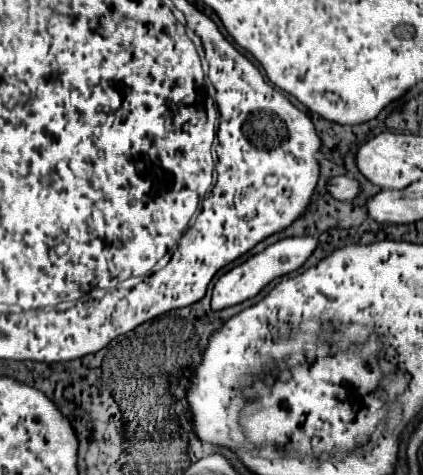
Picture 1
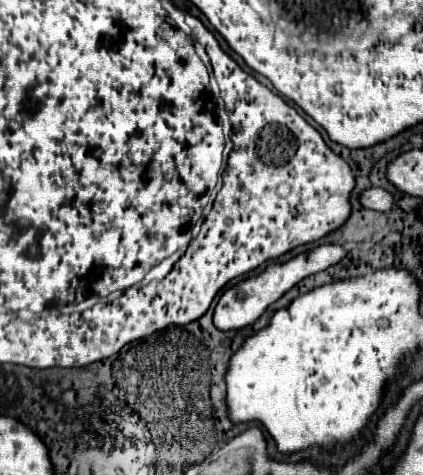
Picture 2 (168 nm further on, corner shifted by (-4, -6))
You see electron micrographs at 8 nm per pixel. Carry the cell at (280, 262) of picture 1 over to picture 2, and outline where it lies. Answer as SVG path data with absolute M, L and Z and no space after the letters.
M322 244L314 250L310 250L308 254L298 254L296 258L292 258L290 262L286 264L272 264L268 266L260 276L254 276L250 280L244 280L232 288L228 288L218 304L216 304L216 310L214 310L214 326L222 332L228 332L228 330L240 330L244 326L250 326L254 324L270 304L274 304L280 296L284 296L292 286L296 286L300 280L304 280L306 276L310 274L316 274L316 272L322 272L334 264L338 264L344 256L348 254L348 250L340 244Z

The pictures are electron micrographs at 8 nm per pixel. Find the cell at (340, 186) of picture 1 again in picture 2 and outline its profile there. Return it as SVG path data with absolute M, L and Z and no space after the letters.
M370 188L364 190L360 196L360 202L364 208L376 210L376 212L390 212L394 208L394 196L382 188Z

